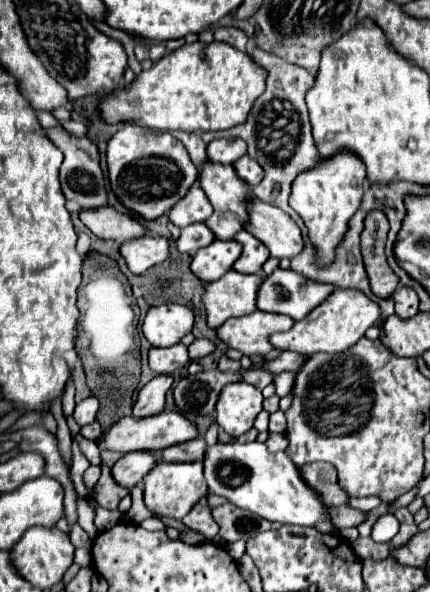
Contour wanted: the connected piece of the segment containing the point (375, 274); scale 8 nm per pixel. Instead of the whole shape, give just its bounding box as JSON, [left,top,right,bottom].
[361,210,399,298]

